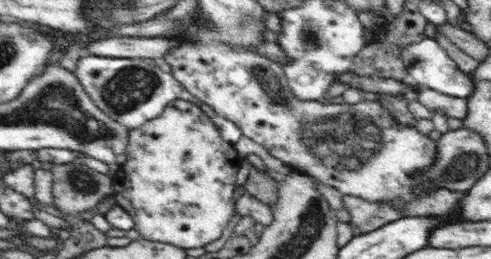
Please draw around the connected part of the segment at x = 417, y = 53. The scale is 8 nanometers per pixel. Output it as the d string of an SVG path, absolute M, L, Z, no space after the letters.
M424 37L419 42L409 43L399 51L399 55L403 58L407 75L412 76L414 85L457 98L467 98L473 94L474 84L471 74L462 72L434 38Z

